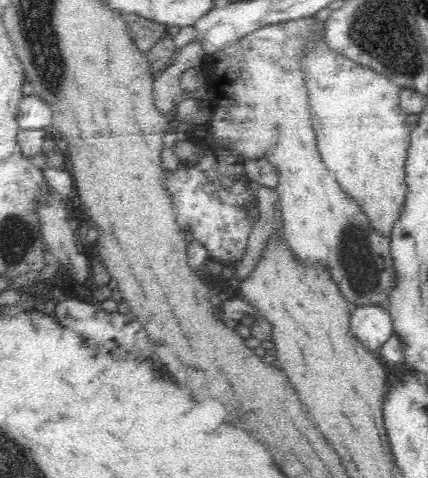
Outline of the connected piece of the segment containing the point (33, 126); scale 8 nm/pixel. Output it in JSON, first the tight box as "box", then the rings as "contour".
{"box":[16,94,52,131],"contour":[[[34,94],[22,98],[18,116],[16,116],[20,129],[46,131],[50,129],[52,119],[52,110],[44,100]]]}

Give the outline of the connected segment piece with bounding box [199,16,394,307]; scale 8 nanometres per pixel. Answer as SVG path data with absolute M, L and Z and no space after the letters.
M310 16L307 18L300 18L298 20L291 20L286 22L281 22L278 24L269 24L258 28L254 32L251 32L247 36L240 38L240 40L226 46L222 52L216 52L212 56L206 58L206 64L203 68L199 70L204 78L205 85L209 90L213 90L214 95L210 100L206 100L211 111L211 132L213 132L213 138L215 142L220 146L227 146L235 150L243 160L258 160L264 158L269 160L278 170L279 180L278 185L275 187L278 193L278 201L280 206L280 214L282 214L282 224L283 224L283 236L288 247L292 249L294 257L298 259L302 258L302 263L308 263L308 260L322 260L326 262L330 274L332 274L332 281L334 281L342 295L348 301L352 307L362 306L365 304L378 304L382 307L386 307L387 304L387 294L393 285L394 280L394 267L393 258L391 255L390 239L386 235L382 235L380 231L376 231L372 225L370 225L370 219L366 216L366 213L362 212L362 208L352 200L348 198L348 194L338 186L336 178L330 170L327 170L324 161L322 160L320 151L317 147L317 136L315 135L315 130L313 129L313 124L310 118L310 108L308 108L308 94L306 94L306 86L304 86L304 75L302 75L302 57L299 58L299 49L303 50L303 45L306 46L308 41L314 41L314 32L317 27L317 22L315 22L315 16Z

